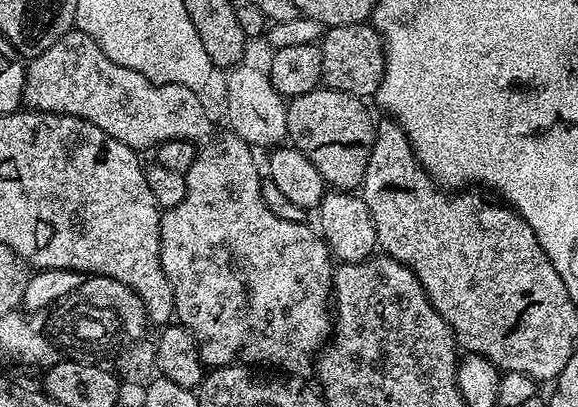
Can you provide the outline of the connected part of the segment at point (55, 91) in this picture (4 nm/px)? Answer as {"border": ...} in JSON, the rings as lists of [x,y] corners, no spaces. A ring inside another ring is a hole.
{"border":[[[81,30],[67,32],[50,50],[31,57],[26,64],[24,75],[24,104],[29,109],[37,112],[60,112],[64,116],[77,116],[94,126],[98,130],[106,130],[113,134],[125,134],[132,128],[132,112],[140,112],[140,124],[146,131],[152,132],[156,142],[166,140],[190,140],[196,145],[196,157],[187,172],[187,188],[185,197],[173,208],[167,209],[160,217],[160,257],[162,258],[162,270],[174,290],[174,302],[176,303],[175,319],[179,321],[184,329],[196,339],[196,348],[200,351],[200,360],[209,369],[227,368],[229,366],[260,366],[256,364],[281,364],[285,373],[308,378],[313,375],[314,361],[318,353],[328,343],[332,335],[334,323],[333,313],[330,311],[332,294],[332,274],[334,271],[334,257],[328,250],[327,244],[318,235],[315,227],[307,228],[307,223],[299,220],[287,220],[278,218],[270,206],[262,198],[262,168],[256,165],[252,157],[253,149],[239,131],[231,132],[228,128],[219,128],[212,121],[210,113],[204,109],[200,101],[201,93],[180,84],[155,84],[149,78],[143,76],[138,70],[128,69],[110,59],[100,48],[100,44],[92,36],[88,36]]]}

